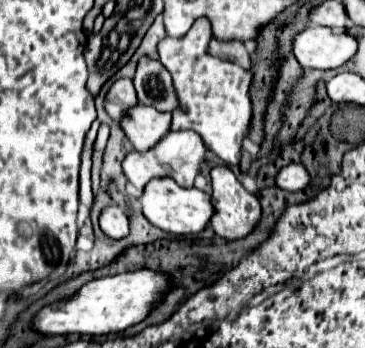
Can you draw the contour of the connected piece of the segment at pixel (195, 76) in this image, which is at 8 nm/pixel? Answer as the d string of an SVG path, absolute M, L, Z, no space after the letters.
M200 16L188 30L186 38L164 38L158 44L160 62L172 74L180 98L180 106L172 112L172 130L194 130L202 136L206 146L228 166L238 166L242 158L242 138L248 136L252 122L252 74L236 64L208 54L210 40L212 24L208 18Z

